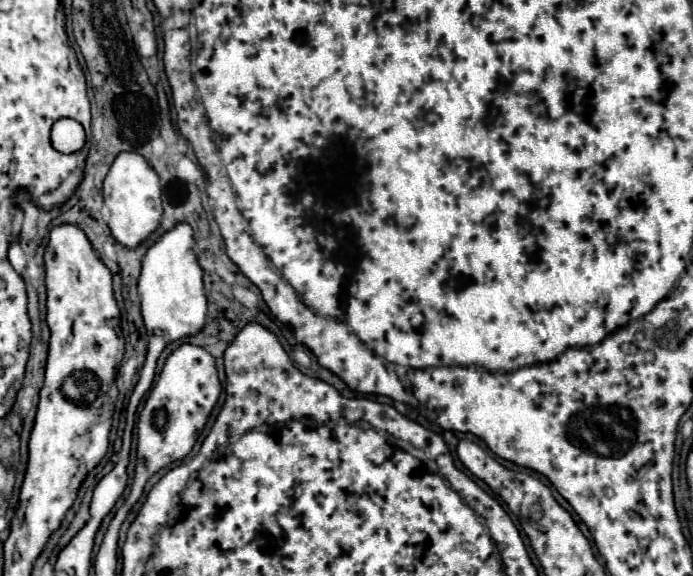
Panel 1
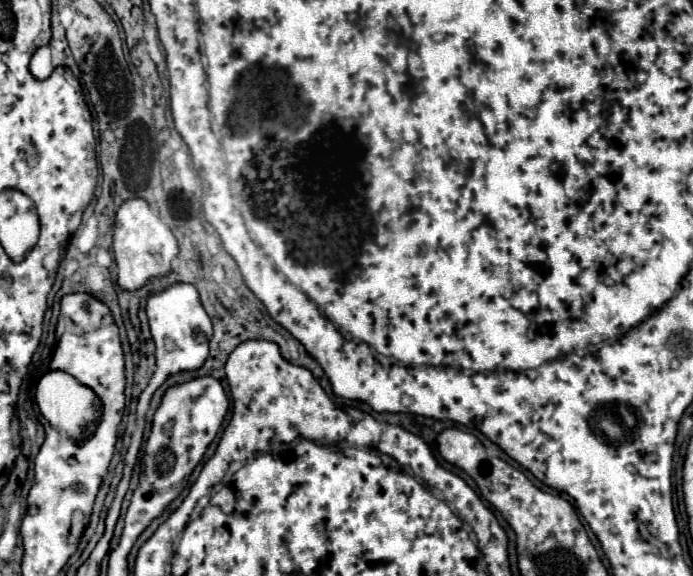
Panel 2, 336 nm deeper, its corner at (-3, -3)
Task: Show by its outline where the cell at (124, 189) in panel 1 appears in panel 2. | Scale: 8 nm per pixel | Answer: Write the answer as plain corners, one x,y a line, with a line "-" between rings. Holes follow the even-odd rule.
131,198
123,202
117,212
113,254
117,262
117,284
127,292
135,292
149,280
167,276
171,272
171,262
179,254
179,246
171,228
159,218
159,214
153,212
143,198

